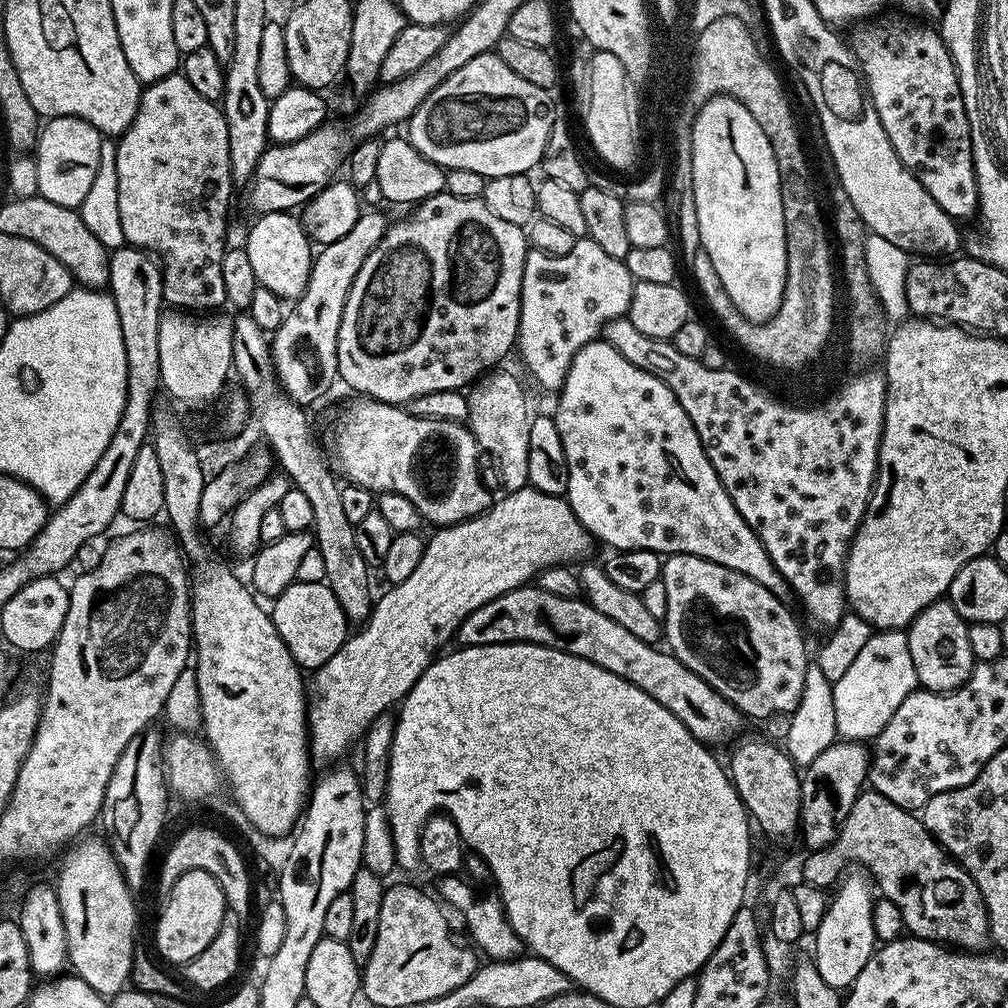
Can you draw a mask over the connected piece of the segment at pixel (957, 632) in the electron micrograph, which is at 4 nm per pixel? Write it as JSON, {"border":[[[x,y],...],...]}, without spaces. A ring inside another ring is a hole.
{"border":[[[946,598],[926,606],[926,610],[922,610],[918,618],[914,618],[914,622],[908,625],[906,633],[910,656],[921,689],[929,692],[953,692],[968,681],[974,667],[968,625],[968,621],[960,617],[958,610],[954,610],[954,606]]]}

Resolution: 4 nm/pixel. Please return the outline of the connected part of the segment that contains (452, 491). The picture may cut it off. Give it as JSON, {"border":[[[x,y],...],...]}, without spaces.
{"border":[[[356,398],[353,404],[348,404],[341,410],[332,436],[330,456],[334,464],[334,459],[336,459],[335,467],[347,483],[369,488],[374,494],[393,492],[410,498],[410,502],[418,506],[421,517],[427,523],[429,520],[432,526],[460,524],[471,516],[480,515],[488,508],[490,497],[484,489],[483,482],[480,481],[482,452],[477,447],[467,423],[459,420],[435,420],[425,416],[416,416],[395,404]]]}

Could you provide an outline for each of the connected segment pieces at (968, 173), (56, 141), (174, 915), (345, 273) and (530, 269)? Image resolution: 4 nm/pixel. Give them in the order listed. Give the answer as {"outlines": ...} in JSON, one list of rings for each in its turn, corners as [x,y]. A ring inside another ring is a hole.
{"outlines":[[[[884,19],[861,23],[850,39],[850,47],[860,64],[868,98],[872,101],[882,122],[882,130],[886,130],[886,138],[890,138],[890,146],[894,146],[898,158],[902,158],[914,178],[926,186],[930,198],[934,198],[934,202],[938,202],[946,214],[950,214],[957,222],[964,222],[967,216],[977,215],[980,181],[974,166],[970,121],[966,118],[966,106],[950,50],[946,50],[944,40],[935,27],[900,28],[896,21]]],[[[57,114],[40,129],[34,159],[38,170],[38,193],[58,206],[79,209],[93,185],[98,171],[99,144],[102,133],[93,124],[77,116]]],[[[190,870],[171,881],[169,888],[172,889],[168,892],[168,901],[156,924],[155,951],[158,956],[160,951],[161,961],[183,966],[198,958],[198,954],[202,954],[202,950],[206,950],[206,946],[214,942],[214,934],[218,934],[226,915],[226,905],[222,886],[218,886],[216,879],[206,874],[206,870]]],[[[361,211],[358,222],[338,242],[323,245],[315,253],[310,270],[310,278],[306,290],[299,300],[291,305],[285,315],[282,326],[271,337],[272,365],[276,368],[276,378],[280,387],[287,392],[288,397],[295,404],[309,406],[315,400],[320,400],[335,384],[338,384],[340,371],[338,370],[338,326],[342,326],[342,310],[346,310],[346,298],[352,289],[354,278],[358,278],[358,270],[362,270],[362,262],[370,258],[370,254],[388,232],[390,220],[380,212]]],[[[580,238],[569,252],[561,256],[551,256],[548,252],[529,251],[522,274],[522,294],[520,295],[520,334],[516,338],[516,348],[520,352],[520,360],[528,367],[528,372],[552,394],[559,393],[564,384],[566,374],[570,370],[570,362],[582,346],[597,339],[604,327],[619,316],[628,315],[630,298],[632,297],[633,279],[630,270],[626,270],[623,260],[610,258],[598,242]]]]}

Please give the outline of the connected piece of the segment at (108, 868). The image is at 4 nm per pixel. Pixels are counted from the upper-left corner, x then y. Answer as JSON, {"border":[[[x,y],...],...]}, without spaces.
{"border":[[[87,836],[77,839],[67,849],[69,852],[60,864],[54,887],[58,906],[62,908],[71,971],[80,976],[90,990],[111,998],[125,991],[132,974],[132,954],[138,947],[136,904],[111,848],[101,837],[99,840],[96,836]]]}

